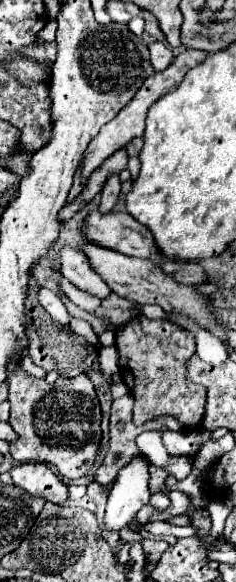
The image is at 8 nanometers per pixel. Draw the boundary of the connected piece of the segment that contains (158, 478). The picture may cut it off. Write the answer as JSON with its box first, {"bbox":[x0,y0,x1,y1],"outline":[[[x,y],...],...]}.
{"bbox":[149,463,171,493],"outline":[[[149,463],[149,491],[151,491],[151,493],[159,493],[159,491],[169,493],[169,489],[167,489],[167,485],[165,485],[165,481],[167,481],[169,475],[171,475],[171,473],[169,473],[167,469]]]}

